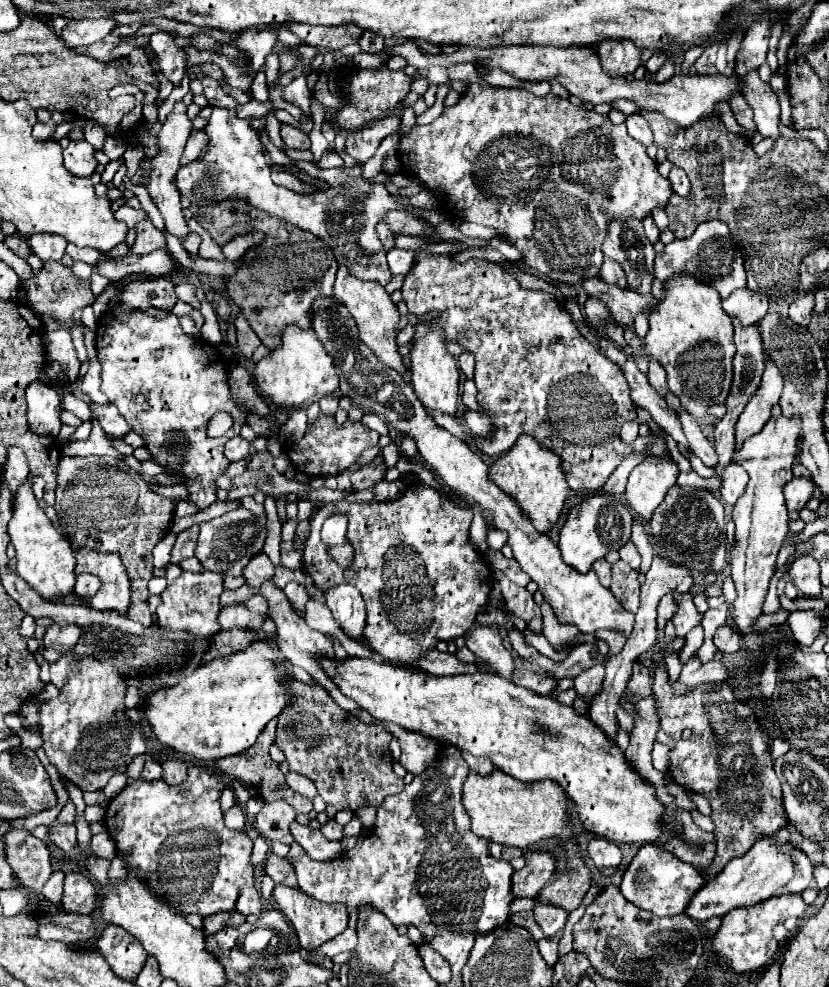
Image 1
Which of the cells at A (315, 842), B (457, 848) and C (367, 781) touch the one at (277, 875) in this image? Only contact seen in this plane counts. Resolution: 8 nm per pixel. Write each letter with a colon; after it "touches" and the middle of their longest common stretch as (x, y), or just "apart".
A: apart
B: touches (293, 869)
C: apart

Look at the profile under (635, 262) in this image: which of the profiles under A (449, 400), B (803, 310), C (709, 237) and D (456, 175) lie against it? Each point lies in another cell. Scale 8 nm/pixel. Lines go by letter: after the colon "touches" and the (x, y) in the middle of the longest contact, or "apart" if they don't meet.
A: apart
B: apart
C: touches (653, 266)
D: touches (611, 221)

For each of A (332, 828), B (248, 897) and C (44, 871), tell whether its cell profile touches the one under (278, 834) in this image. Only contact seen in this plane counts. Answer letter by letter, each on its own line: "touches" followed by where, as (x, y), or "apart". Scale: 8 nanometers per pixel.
A: apart
B: apart
C: apart

